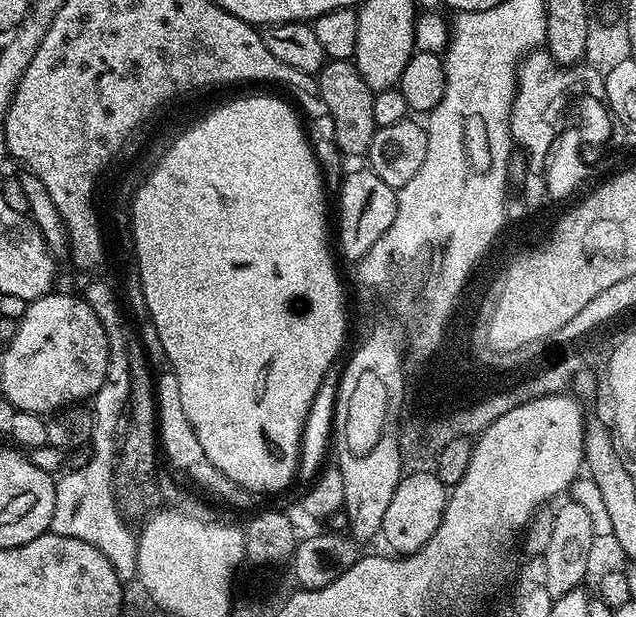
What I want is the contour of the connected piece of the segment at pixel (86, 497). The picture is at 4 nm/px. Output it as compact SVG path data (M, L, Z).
M94 281L82 293L83 300L95 311L96 317L100 319L105 334L108 335L110 357L108 359L108 370L105 372L104 383L90 401L90 410L93 415L93 431L90 436L90 446L93 451L92 459L87 466L78 470L67 470L62 477L58 477L55 489L55 509L49 525L49 530L65 537L78 538L96 547L112 563L118 576L123 579L133 578L137 572L137 536L128 530L129 525L123 518L117 507L114 493L114 466L117 460L118 438L116 437L117 420L124 416L129 406L131 391L131 367L128 363L127 347L130 343L126 338L124 329L124 317L113 289L104 281Z

